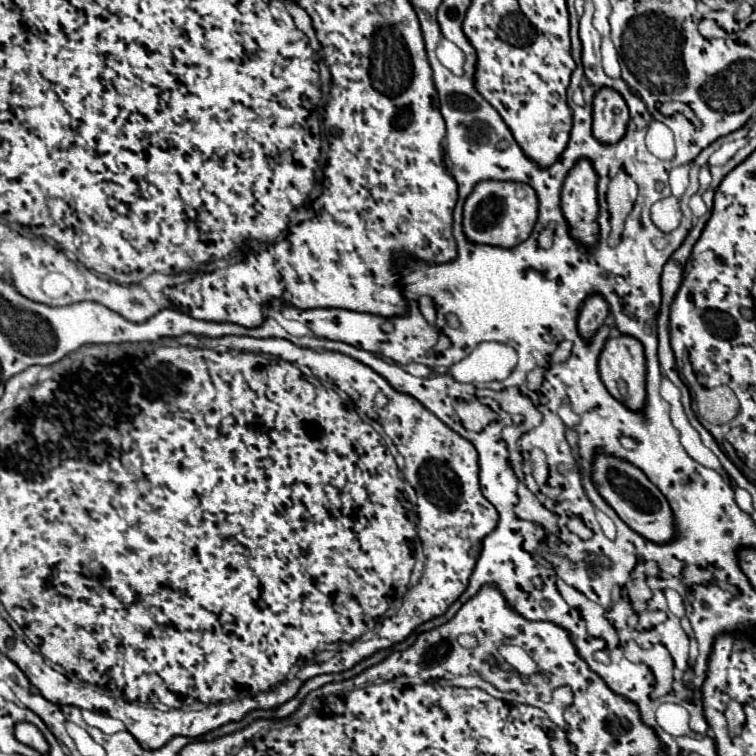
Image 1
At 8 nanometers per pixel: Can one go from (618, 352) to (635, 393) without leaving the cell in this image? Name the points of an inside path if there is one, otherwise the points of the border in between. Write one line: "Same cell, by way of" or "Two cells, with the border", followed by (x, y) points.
Same cell, by way of (633, 371)

